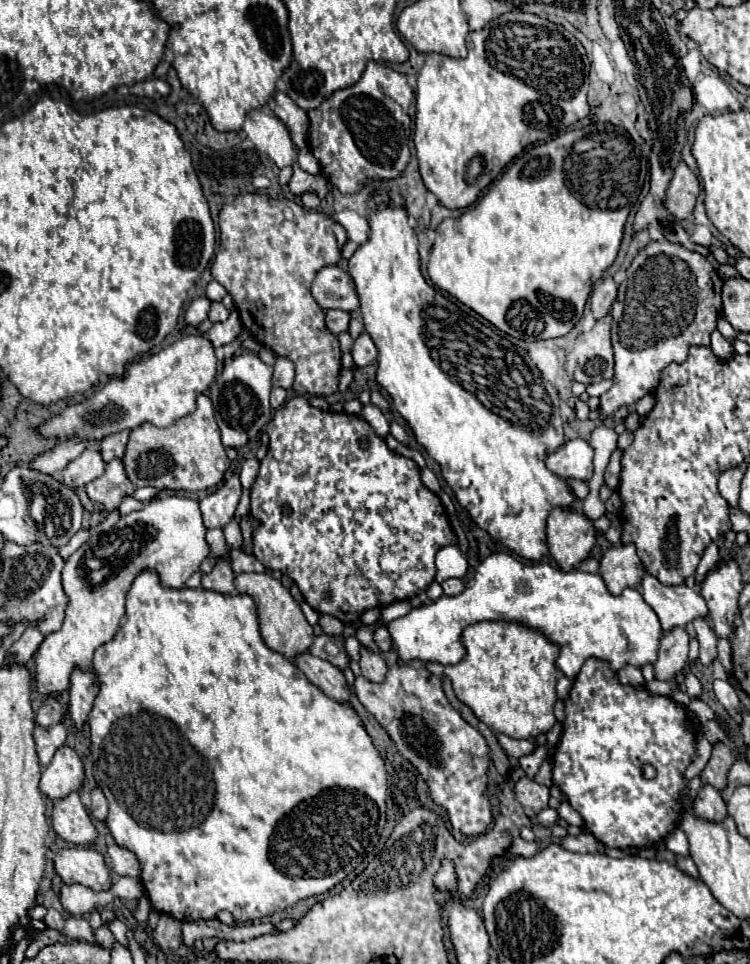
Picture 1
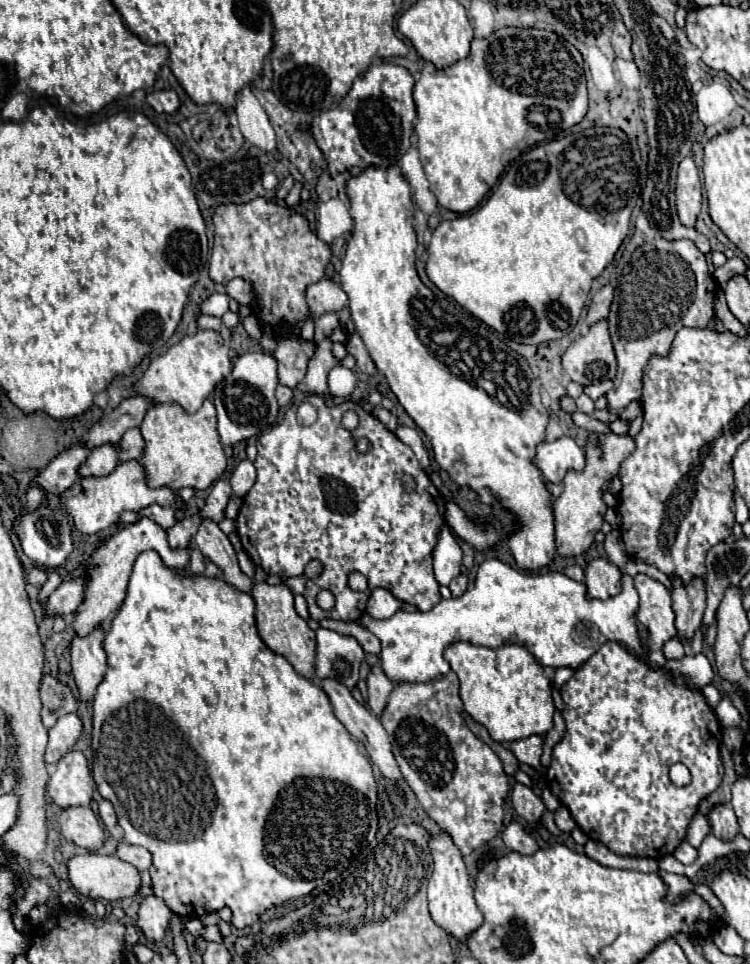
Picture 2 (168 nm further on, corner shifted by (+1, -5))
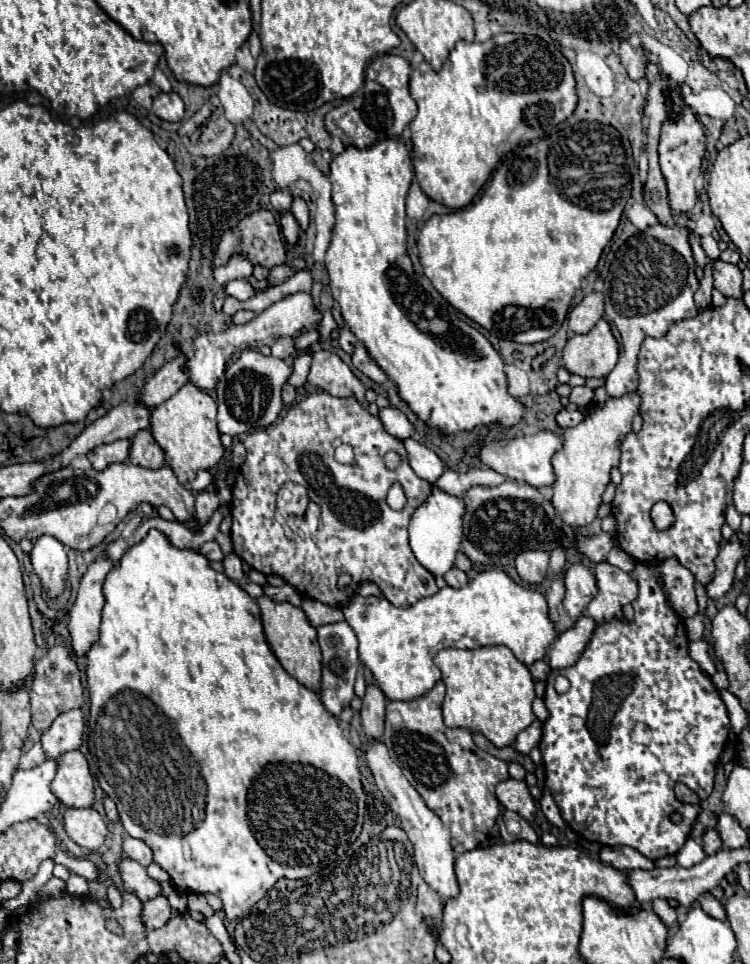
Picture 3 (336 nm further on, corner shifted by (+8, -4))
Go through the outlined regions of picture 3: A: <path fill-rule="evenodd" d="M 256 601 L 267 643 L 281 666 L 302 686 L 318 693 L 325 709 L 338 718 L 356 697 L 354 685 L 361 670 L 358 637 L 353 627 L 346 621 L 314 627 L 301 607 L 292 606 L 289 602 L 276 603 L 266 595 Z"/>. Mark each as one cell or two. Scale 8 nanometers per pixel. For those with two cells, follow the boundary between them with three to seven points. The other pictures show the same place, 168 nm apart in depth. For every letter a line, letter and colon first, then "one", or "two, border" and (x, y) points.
A: two, border (316, 627), (317, 641), (321, 653), (319, 693)

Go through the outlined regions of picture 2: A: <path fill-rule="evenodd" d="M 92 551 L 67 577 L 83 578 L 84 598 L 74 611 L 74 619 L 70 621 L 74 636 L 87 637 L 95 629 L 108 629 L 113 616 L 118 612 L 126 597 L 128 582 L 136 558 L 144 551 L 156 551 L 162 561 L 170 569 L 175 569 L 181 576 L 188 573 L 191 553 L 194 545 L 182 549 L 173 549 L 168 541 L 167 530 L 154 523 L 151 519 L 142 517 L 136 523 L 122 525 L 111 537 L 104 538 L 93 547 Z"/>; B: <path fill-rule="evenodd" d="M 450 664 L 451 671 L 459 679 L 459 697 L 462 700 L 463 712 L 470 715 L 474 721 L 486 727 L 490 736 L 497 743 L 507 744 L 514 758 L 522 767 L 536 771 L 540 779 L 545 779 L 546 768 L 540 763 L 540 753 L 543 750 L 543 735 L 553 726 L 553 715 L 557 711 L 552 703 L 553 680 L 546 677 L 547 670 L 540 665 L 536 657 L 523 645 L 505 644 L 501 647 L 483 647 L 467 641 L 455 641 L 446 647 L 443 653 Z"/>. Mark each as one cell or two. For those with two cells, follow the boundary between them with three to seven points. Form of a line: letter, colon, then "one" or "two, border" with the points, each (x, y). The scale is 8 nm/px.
A: one
B: two, border (542, 736), (532, 734), (507, 744)

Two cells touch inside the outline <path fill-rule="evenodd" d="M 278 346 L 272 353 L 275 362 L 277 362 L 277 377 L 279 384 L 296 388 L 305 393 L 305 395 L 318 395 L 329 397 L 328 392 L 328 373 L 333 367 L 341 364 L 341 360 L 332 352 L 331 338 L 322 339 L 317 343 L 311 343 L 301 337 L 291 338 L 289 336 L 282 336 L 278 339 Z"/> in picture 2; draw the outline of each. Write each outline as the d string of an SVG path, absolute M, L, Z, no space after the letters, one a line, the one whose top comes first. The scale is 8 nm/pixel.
M282 336L278 340L272 356L277 362L279 384L294 389L305 377L313 343L301 337Z
M331 338L322 339L314 343L312 354L307 363L305 377L297 385L297 389L305 395L318 395L329 397L328 392L328 373L333 367L341 364L341 360L332 352Z

